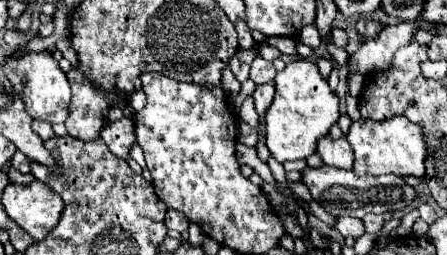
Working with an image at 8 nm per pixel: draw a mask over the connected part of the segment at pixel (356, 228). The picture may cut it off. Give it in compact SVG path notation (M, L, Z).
M351 216L337 218L335 228L337 228L345 238L359 238L359 236L365 234L365 224L363 224L363 220L351 218Z

